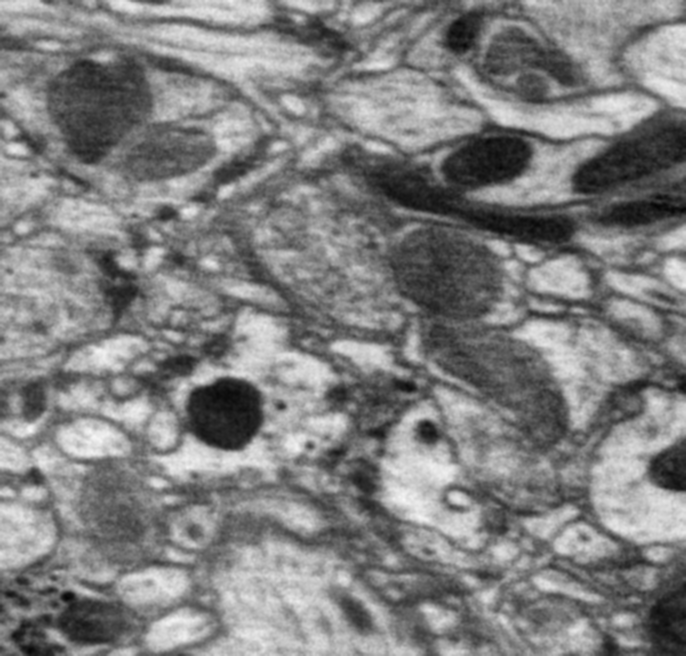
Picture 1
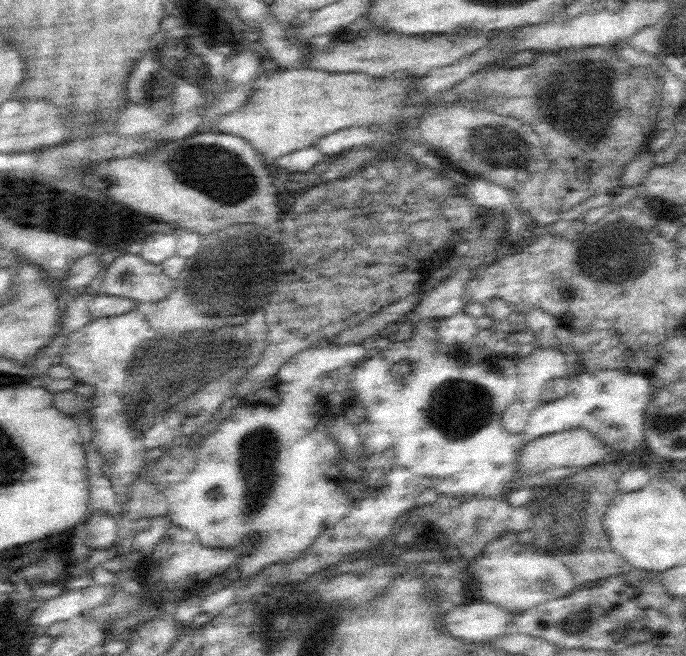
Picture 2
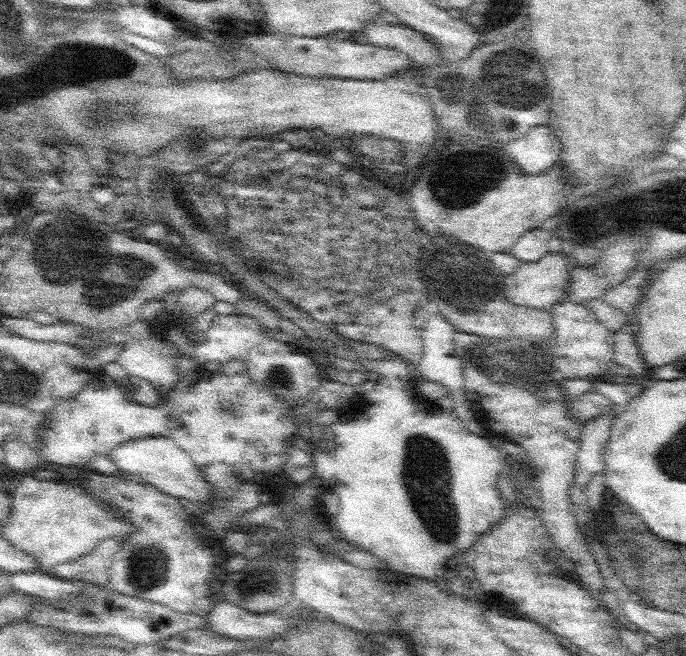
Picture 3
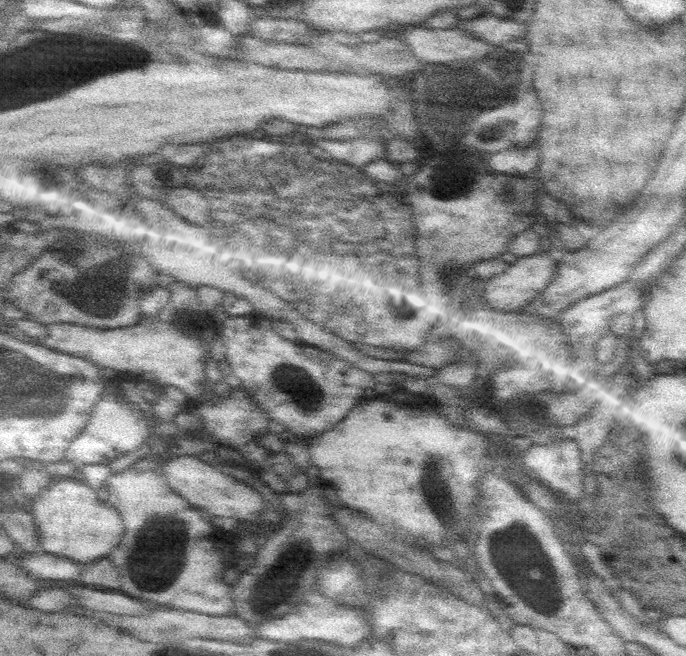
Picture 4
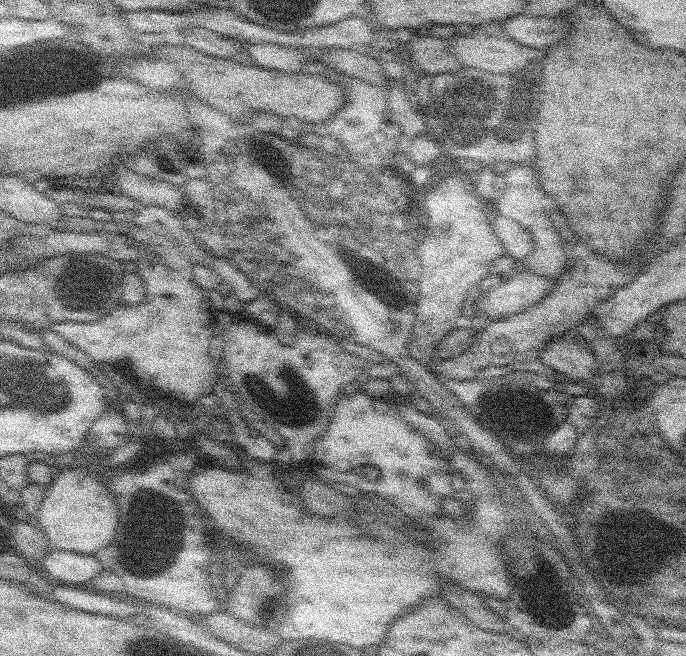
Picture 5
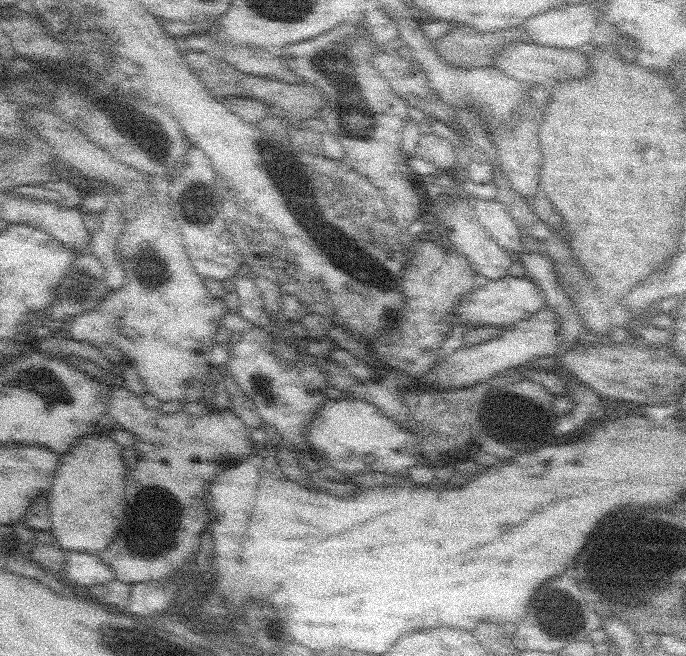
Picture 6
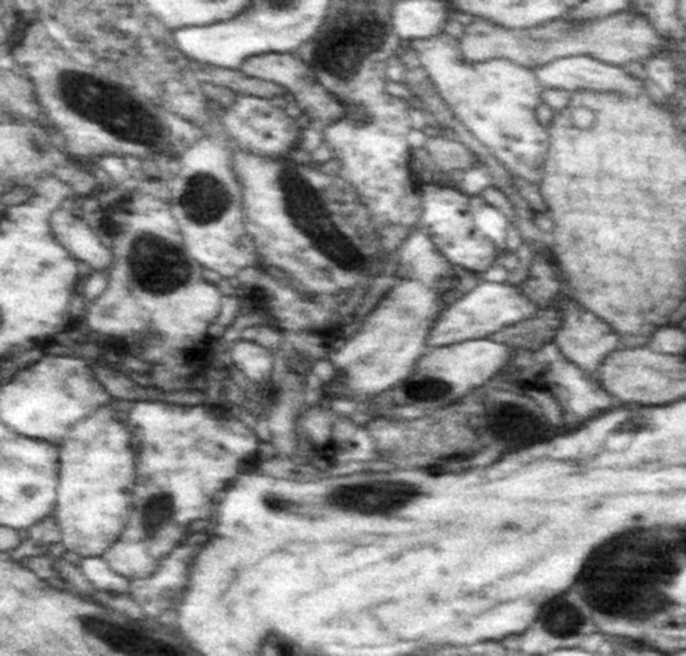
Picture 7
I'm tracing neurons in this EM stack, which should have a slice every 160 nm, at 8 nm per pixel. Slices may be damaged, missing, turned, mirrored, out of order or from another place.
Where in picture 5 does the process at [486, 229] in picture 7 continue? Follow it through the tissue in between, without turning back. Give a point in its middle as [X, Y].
[519, 243]

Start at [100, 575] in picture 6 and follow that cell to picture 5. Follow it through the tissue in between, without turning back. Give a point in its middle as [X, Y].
[74, 568]

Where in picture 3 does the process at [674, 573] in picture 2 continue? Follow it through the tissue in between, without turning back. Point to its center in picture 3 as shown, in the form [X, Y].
[38, 583]

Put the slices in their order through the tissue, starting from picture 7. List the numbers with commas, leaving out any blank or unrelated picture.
7, 6, 5, 4, 3, 2, 1

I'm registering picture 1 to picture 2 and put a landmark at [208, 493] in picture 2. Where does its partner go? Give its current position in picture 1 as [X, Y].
[477, 493]

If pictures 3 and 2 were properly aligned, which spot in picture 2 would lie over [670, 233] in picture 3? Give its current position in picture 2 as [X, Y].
[15, 233]

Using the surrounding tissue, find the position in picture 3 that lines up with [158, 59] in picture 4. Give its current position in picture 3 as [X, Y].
[165, 62]

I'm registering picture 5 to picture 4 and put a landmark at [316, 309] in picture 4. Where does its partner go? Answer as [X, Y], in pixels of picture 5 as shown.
[309, 306]

